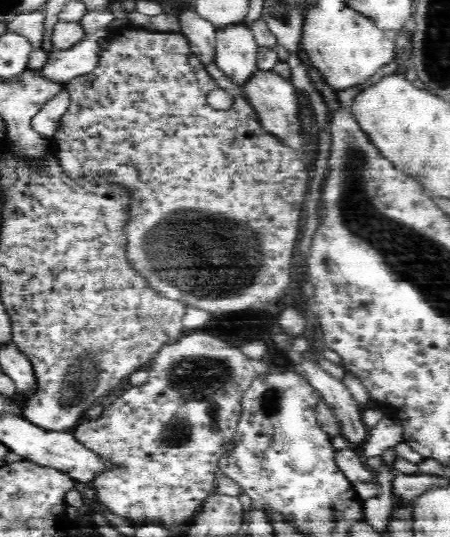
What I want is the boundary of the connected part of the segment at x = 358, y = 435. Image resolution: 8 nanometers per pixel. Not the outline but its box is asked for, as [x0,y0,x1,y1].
[294,359,371,444]

